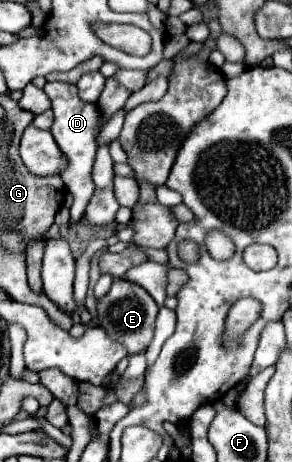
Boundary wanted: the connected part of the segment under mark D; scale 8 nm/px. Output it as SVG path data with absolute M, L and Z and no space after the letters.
M46 82L44 86L44 92L46 96L50 98L52 102L52 112L54 112L54 124L52 124L52 136L58 144L58 148L62 150L62 154L66 156L66 166L64 170L60 172L68 192L74 196L74 202L72 202L72 208L70 208L70 214L72 214L72 220L70 222L80 222L82 214L84 214L84 208L94 192L94 184L92 184L92 178L90 178L90 172L92 172L92 164L94 164L94 154L98 150L96 146L96 136L98 136L98 126L100 126L100 114L96 112L96 104L90 104L90 102L82 102L78 98L78 92L76 92L76 86L74 84L64 84L64 82Z

